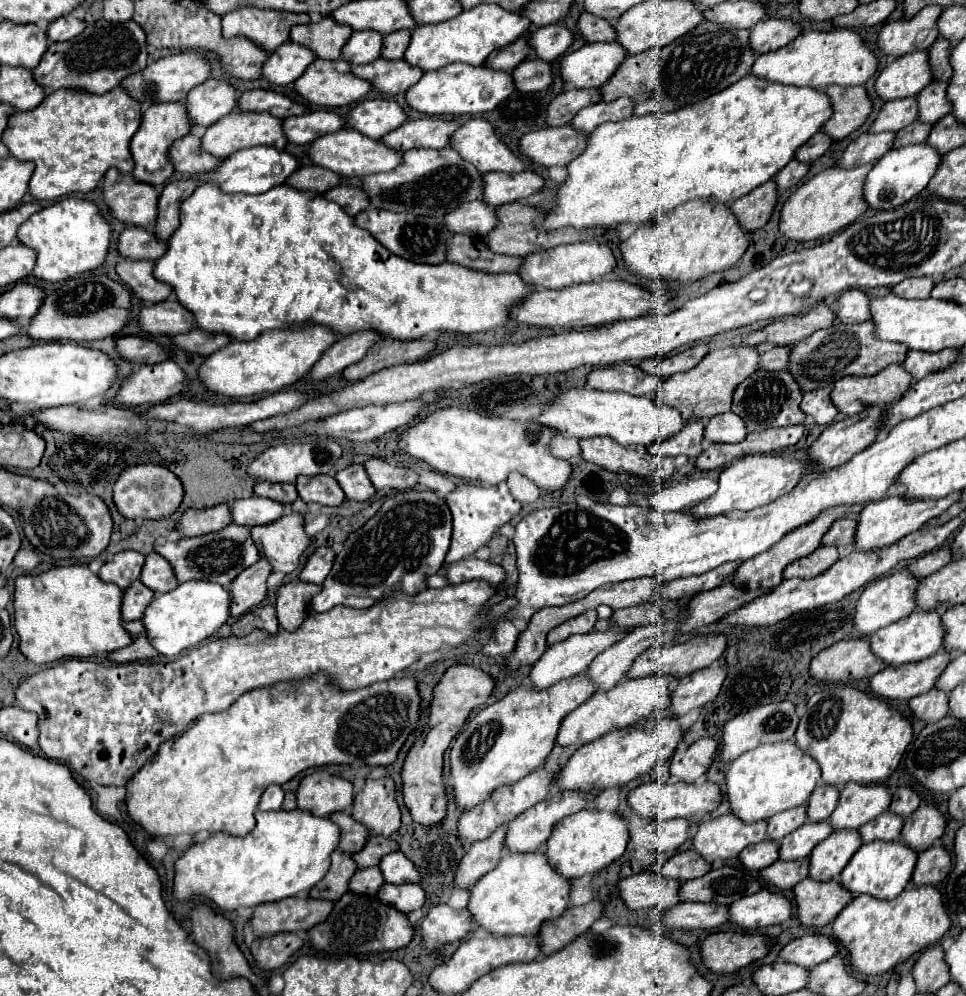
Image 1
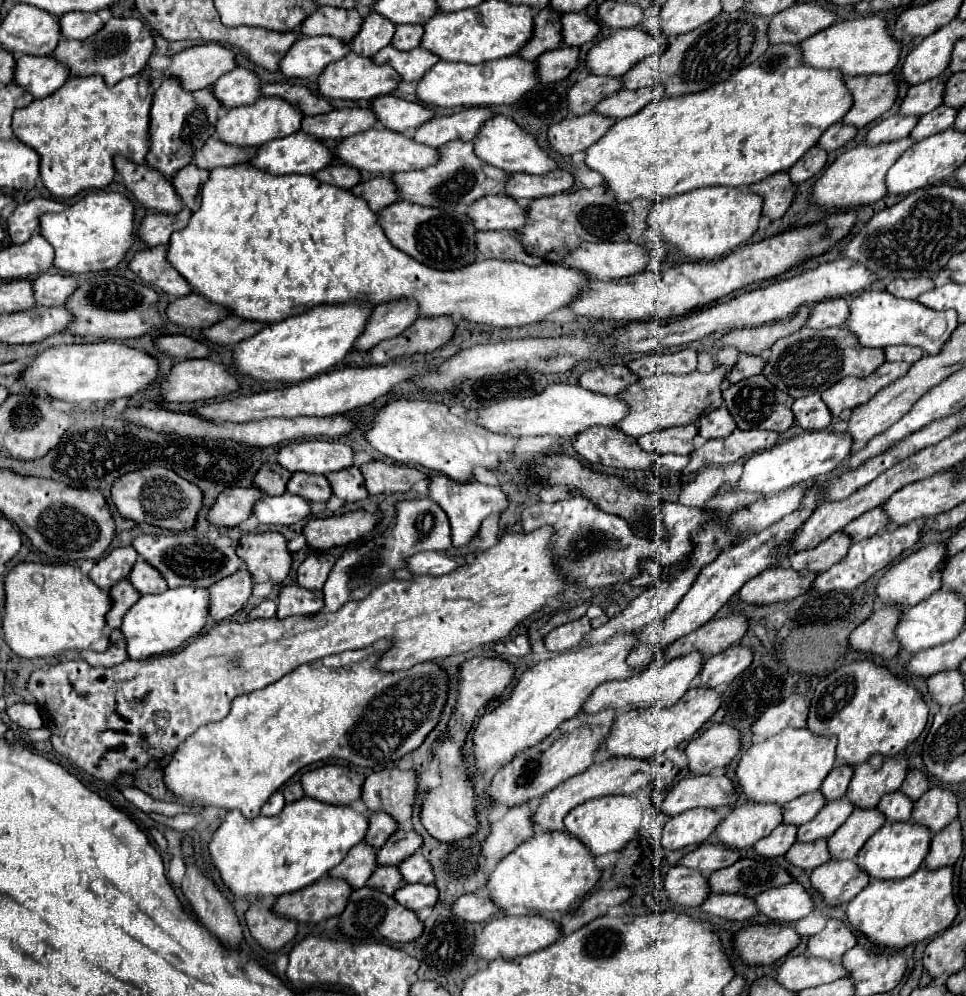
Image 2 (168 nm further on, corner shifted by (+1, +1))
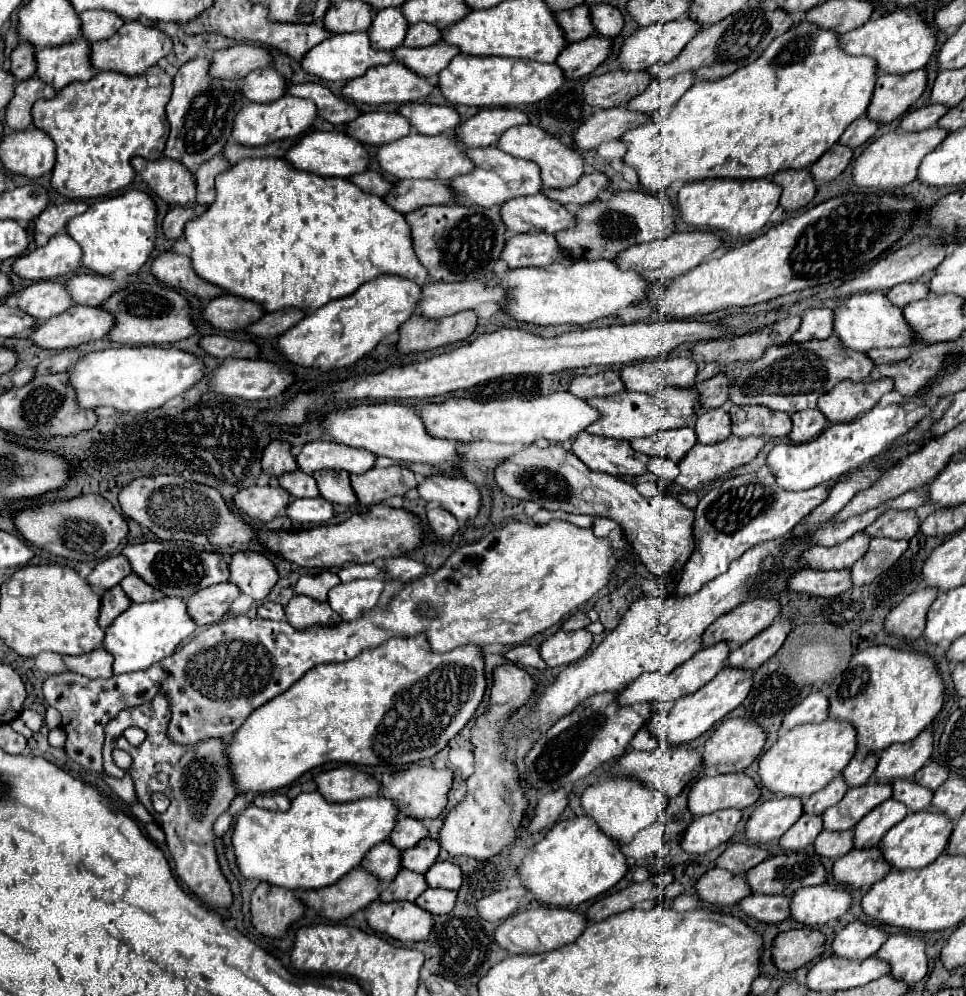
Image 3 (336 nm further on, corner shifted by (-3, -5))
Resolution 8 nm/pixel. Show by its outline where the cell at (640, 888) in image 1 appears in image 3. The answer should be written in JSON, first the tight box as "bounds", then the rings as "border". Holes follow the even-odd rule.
{"bounds":[695,869,751,907],"border":[[[711,869],[705,875],[701,875],[695,883],[695,891],[701,901],[717,907],[735,905],[739,899],[751,893],[747,891],[743,875],[733,875],[723,869]]]}

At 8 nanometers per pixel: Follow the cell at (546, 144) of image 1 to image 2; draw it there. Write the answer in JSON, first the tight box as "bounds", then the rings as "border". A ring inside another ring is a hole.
{"bounds":[549,111,613,155],"border":[[[595,111],[579,117],[567,117],[549,127],[549,145],[561,155],[585,151],[597,143],[613,123],[613,117],[603,117]]]}

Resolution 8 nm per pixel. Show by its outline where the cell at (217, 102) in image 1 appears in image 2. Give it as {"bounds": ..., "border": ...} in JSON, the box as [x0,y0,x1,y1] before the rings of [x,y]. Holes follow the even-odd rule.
{"bounds":[211,67,261,109],"border":[[[237,67],[219,77],[219,81],[211,87],[211,91],[221,101],[223,107],[233,109],[255,103],[259,99],[259,87],[261,79],[251,69]]]}

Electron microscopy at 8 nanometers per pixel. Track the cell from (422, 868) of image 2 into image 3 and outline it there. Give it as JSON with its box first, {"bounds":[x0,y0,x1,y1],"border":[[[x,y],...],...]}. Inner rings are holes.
{"bounds":[425,861,461,889],"border":[[[437,861],[433,863],[427,873],[425,881],[429,887],[439,887],[439,889],[459,889],[461,885],[461,871],[457,865],[449,861]]]}

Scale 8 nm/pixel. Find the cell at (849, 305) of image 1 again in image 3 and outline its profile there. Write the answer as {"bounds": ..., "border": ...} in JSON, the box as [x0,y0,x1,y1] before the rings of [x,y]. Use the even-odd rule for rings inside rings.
{"bounds":[793,307,835,341],"border":[[[827,307],[807,309],[803,313],[803,323],[799,331],[793,335],[793,341],[811,341],[811,339],[827,339],[833,335],[835,313]]]}

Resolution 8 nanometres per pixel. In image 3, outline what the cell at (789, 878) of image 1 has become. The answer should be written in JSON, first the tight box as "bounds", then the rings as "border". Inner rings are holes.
{"bounds":[813,831,853,859],"border":[[[821,831],[813,843],[815,853],[825,859],[837,859],[853,849],[853,831]]]}

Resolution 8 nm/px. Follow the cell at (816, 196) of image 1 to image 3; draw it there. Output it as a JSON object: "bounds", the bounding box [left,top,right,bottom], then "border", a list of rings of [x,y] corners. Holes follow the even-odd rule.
{"bounds":[853,127,947,191],"border":[[[929,127],[919,133],[897,133],[889,131],[875,139],[855,161],[853,161],[853,183],[857,187],[873,187],[873,189],[883,189],[883,191],[893,191],[899,187],[905,187],[911,183],[917,175],[917,167],[921,159],[937,147],[945,139],[947,131],[939,131],[939,127]]]}

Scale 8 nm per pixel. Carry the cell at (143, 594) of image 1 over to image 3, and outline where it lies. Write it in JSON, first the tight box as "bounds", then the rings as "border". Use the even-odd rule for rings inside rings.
{"bounds":[99,585,131,629],"border":[[[121,585],[109,589],[101,597],[101,615],[99,615],[99,625],[107,629],[123,611],[127,611],[131,605],[131,599],[125,595]]]}

